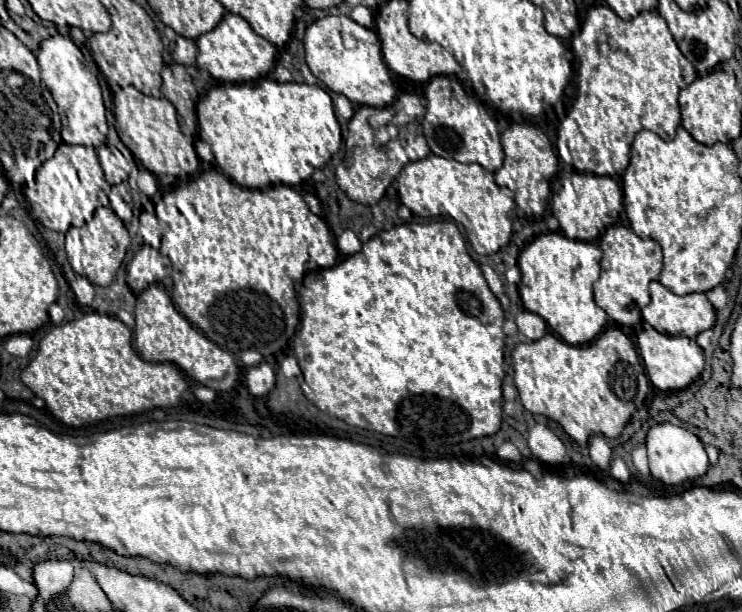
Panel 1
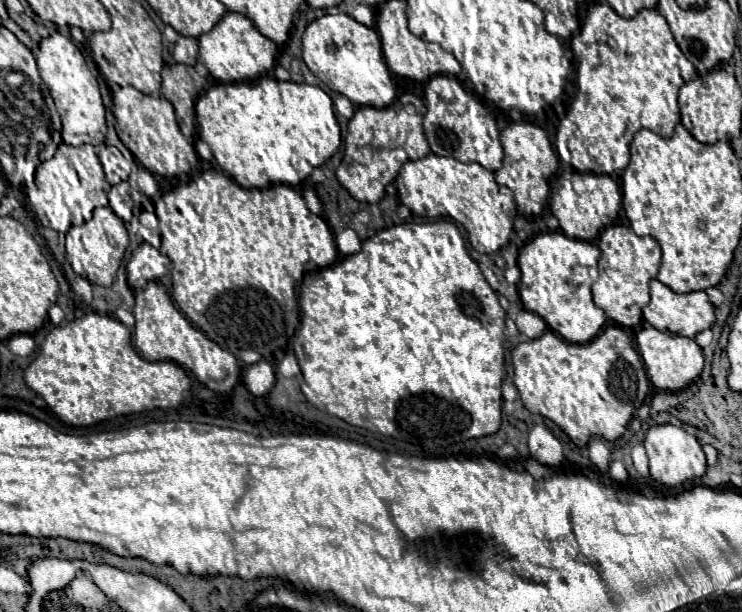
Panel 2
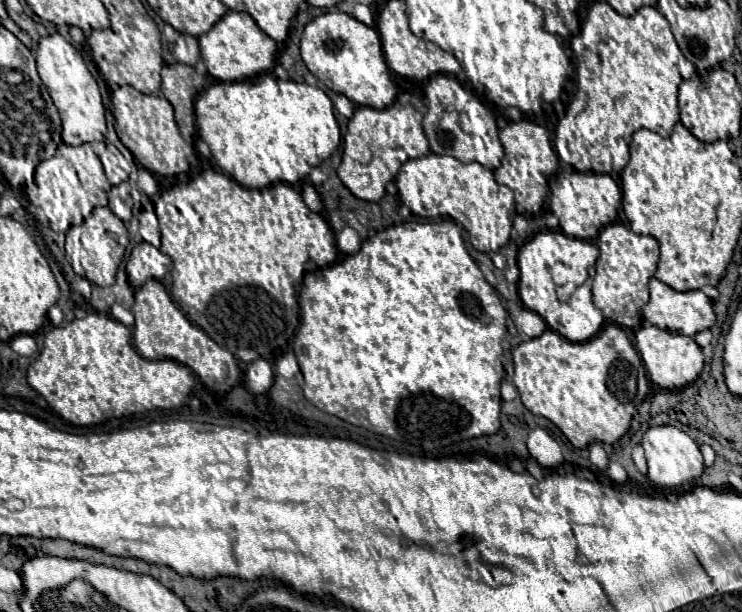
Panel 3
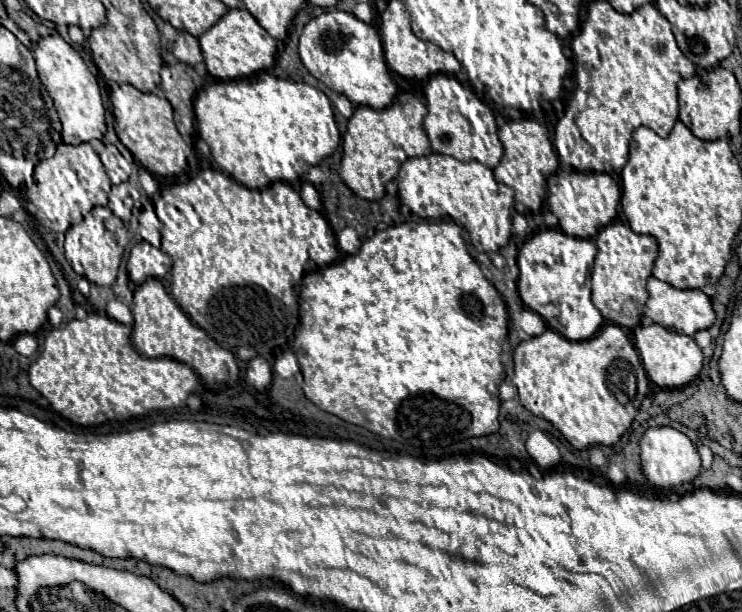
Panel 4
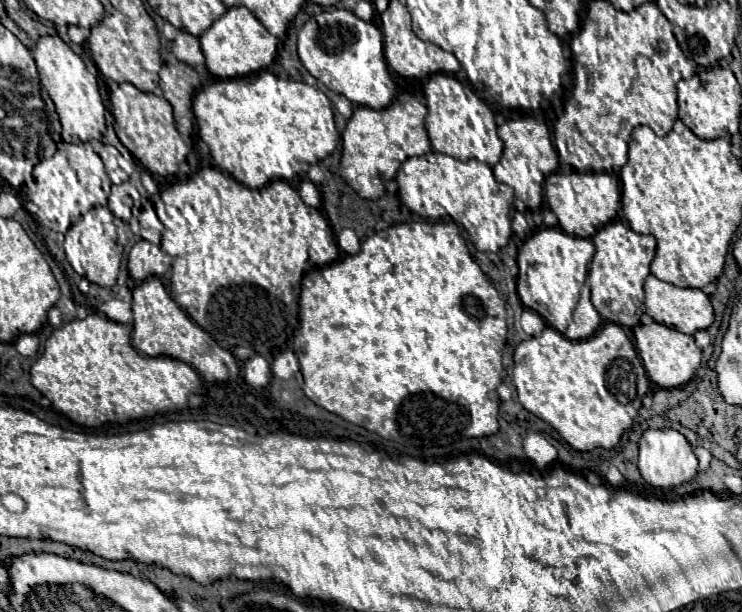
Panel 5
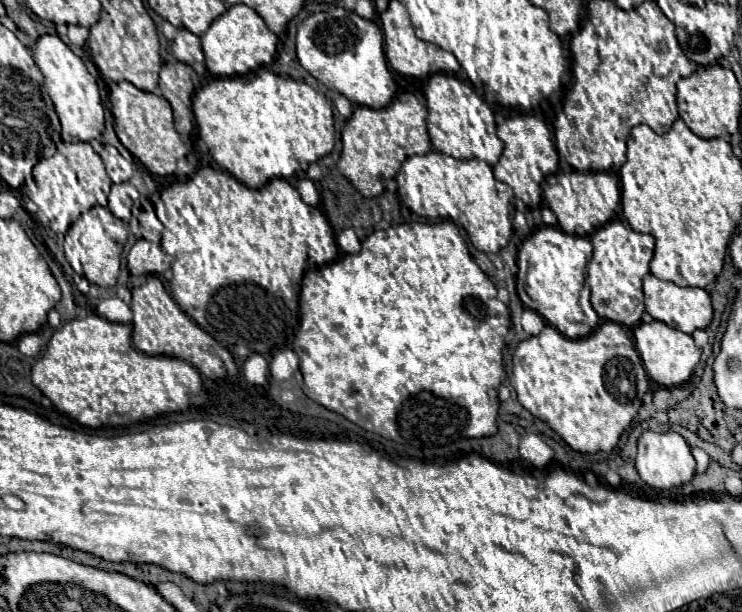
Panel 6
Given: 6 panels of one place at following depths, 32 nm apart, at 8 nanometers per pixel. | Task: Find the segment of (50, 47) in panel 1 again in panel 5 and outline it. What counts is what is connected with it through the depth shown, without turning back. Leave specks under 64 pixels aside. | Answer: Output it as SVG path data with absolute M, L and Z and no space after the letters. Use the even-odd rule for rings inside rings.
M42 36L32 50L40 82L48 90L56 112L62 122L62 140L70 144L90 142L92 138L102 138L106 124L104 124L104 106L98 92L96 78L86 70L86 64L82 58L60 38L60 36Z

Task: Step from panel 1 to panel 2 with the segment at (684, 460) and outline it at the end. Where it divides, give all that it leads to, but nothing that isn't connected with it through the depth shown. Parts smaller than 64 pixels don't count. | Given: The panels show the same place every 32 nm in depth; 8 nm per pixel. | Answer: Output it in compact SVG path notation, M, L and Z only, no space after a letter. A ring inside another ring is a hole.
M662 424L662 426L652 426L646 436L644 436L644 446L646 446L646 454L650 460L650 476L656 482L662 482L666 486L678 486L686 480L692 478L700 478L708 464L706 464L706 454L700 446L700 442L696 440L696 436L688 434L686 430L672 426L672 424Z

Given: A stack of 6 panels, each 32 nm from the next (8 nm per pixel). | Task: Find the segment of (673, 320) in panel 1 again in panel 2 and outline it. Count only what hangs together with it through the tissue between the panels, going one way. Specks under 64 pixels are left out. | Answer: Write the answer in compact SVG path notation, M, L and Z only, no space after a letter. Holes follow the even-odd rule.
M658 280L650 282L650 304L642 310L644 320L650 322L660 332L672 332L680 336L694 338L698 332L710 328L714 324L714 306L708 300L706 292L690 292L690 294L676 294L668 286Z

